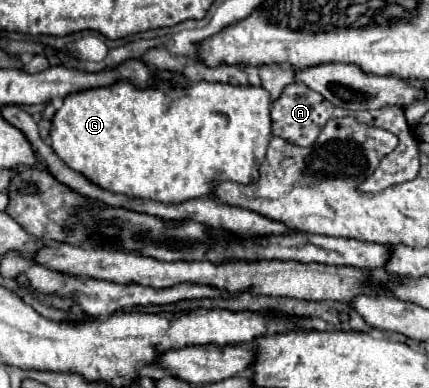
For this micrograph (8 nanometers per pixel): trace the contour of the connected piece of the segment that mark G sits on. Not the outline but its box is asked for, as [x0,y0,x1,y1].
[50,81,270,203]

